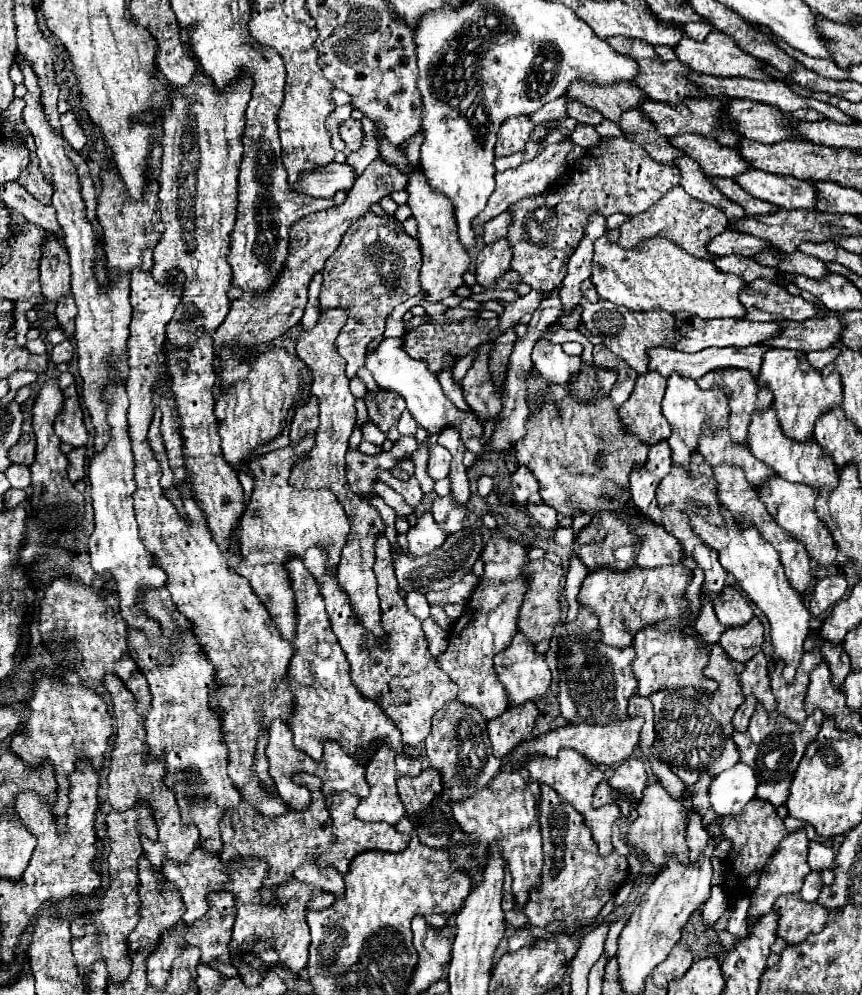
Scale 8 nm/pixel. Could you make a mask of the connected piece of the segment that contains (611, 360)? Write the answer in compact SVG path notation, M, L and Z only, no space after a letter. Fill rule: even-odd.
M603 344L594 345L592 356L596 365L602 365L602 367L606 367L606 369L618 369L617 361L623 361L612 352L610 353Z

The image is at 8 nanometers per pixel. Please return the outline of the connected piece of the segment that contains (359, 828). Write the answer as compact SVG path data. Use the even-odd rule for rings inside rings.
M342 793L342 795L328 795L326 797L326 803L330 807L330 819L332 819L332 831L334 831L334 847L330 847L328 853L322 853L316 861L320 867L326 867L326 865L332 865L336 867L342 875L348 871L350 867L350 861L362 853L362 851L368 851L368 849L382 849L382 851L388 851L388 853L400 853L408 847L408 841L410 841L410 835L406 833L398 833L392 825L388 823L364 823L360 819L356 819L354 811L358 807L358 795L350 795L350 793Z

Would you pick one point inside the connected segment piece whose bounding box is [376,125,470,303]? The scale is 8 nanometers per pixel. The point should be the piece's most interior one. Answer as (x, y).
(444, 260)

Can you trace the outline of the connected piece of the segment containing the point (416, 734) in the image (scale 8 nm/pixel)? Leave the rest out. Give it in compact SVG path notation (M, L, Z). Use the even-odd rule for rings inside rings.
M384 535L376 539L376 561L374 575L378 581L378 599L382 613L382 629L386 631L386 639L378 641L370 631L366 631L356 619L346 591L338 587L338 579L334 575L326 575L326 555L322 555L322 547L310 547L302 557L306 569L318 581L322 591L328 619L332 623L332 631L336 633L342 649L348 655L352 669L352 683L364 697L381 706L388 717L396 724L406 745L420 745L430 729L434 713L448 701L456 699L458 687L456 683L436 665L436 659L428 651L428 643L422 631L420 621L408 613L404 599L398 595L398 583L392 569L390 559L390 543Z

